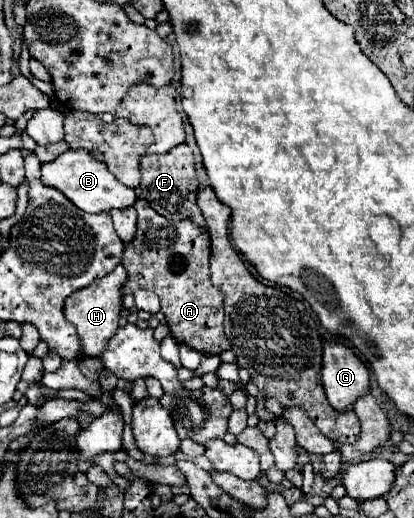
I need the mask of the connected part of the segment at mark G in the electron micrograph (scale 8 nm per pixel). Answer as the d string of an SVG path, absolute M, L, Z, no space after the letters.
M323 342L321 380L323 380L323 388L325 388L329 404L333 404L333 408L339 412L349 410L361 394L369 392L369 370L367 370L367 366L343 342Z

